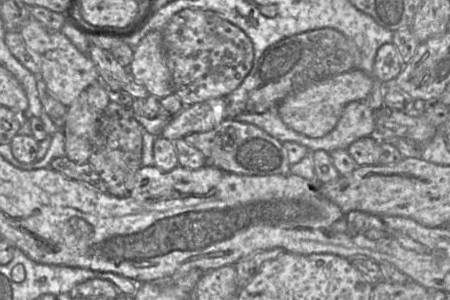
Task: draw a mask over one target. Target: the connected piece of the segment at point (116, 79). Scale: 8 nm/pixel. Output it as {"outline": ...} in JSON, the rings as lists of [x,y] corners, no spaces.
{"outline":[[[91,44],[88,57],[98,71],[99,80],[110,91],[123,91],[123,86],[132,81],[130,66],[120,65],[111,51]]]}

